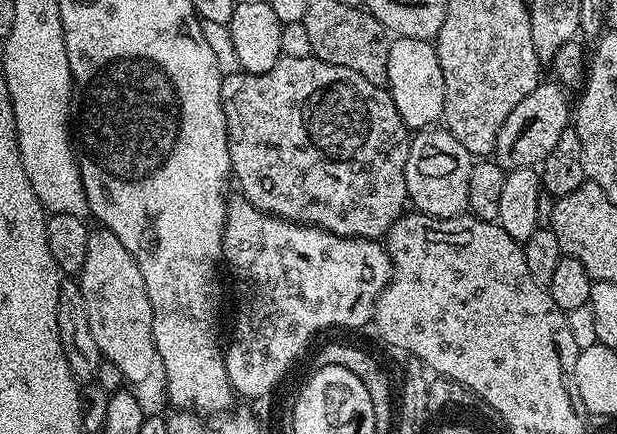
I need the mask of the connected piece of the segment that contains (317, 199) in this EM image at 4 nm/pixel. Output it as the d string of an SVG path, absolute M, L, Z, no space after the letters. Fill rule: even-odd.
M280 56L279 62L264 73L240 71L224 76L221 103L225 111L227 143L234 184L239 184L238 192L241 196L249 203L253 203L262 213L271 213L274 217L283 217L286 221L296 221L301 225L312 225L329 233L335 233L339 237L379 239L391 230L395 220L402 217L408 208L405 163L409 159L413 133L401 119L390 92L384 86L369 83L365 75L357 75L357 71L349 71L345 67L337 67L333 63L325 63L312 56L305 59L289 59Z

